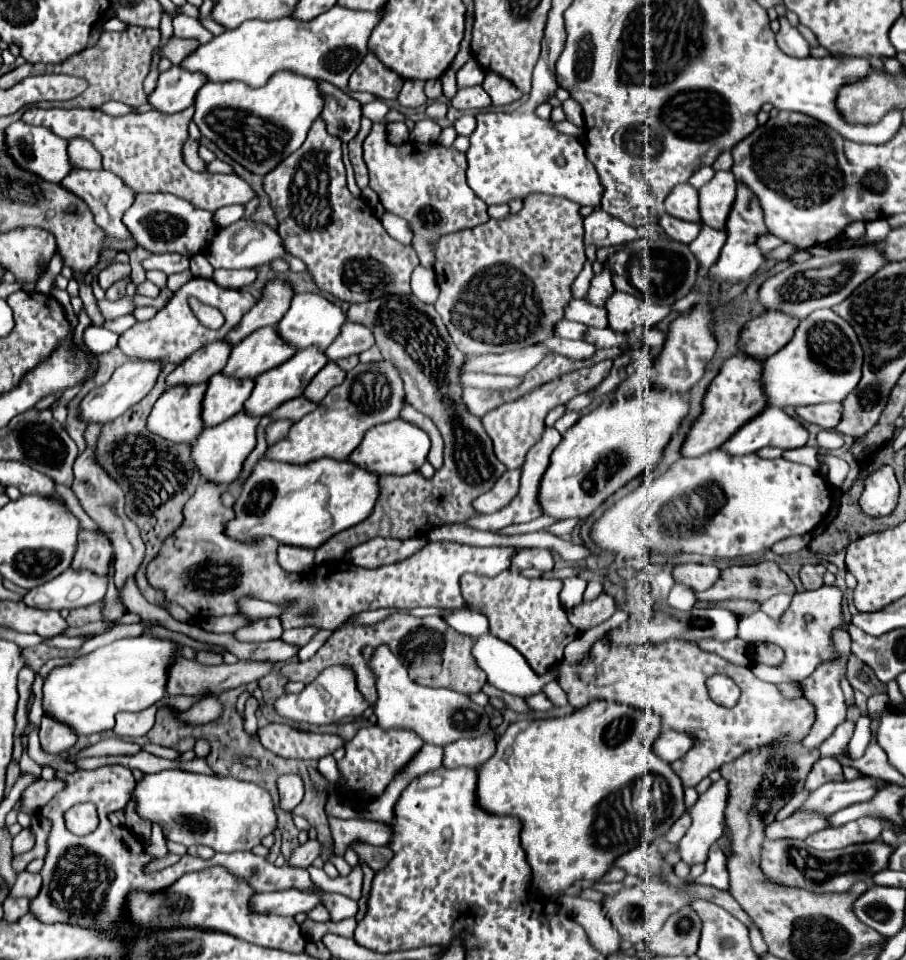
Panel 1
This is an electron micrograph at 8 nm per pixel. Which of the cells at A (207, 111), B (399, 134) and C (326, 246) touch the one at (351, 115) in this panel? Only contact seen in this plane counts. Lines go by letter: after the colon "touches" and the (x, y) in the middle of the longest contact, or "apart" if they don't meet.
A: touches (323, 97)
B: apart
C: touches (328, 132)

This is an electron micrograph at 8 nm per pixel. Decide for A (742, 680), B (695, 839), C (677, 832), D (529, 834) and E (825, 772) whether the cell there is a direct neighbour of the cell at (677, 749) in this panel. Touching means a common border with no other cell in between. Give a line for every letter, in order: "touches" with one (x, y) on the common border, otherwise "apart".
A: touches (687, 734)
B: apart
C: apart
D: touches (656, 752)
E: apart

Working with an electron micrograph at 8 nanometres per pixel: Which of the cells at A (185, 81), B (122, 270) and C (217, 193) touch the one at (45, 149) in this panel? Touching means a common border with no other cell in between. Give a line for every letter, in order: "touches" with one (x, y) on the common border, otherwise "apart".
A: apart
B: apart
C: touches (45, 127)

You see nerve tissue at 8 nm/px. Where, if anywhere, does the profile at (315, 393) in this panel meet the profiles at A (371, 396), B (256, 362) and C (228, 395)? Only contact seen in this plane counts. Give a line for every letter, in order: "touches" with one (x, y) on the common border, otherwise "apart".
A: touches (332, 387)
B: apart
C: apart

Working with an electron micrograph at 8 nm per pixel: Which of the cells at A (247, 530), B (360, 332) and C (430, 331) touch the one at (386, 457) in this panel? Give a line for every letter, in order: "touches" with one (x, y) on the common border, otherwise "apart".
A: touches (363, 466)
B: apart
C: touches (399, 474)

